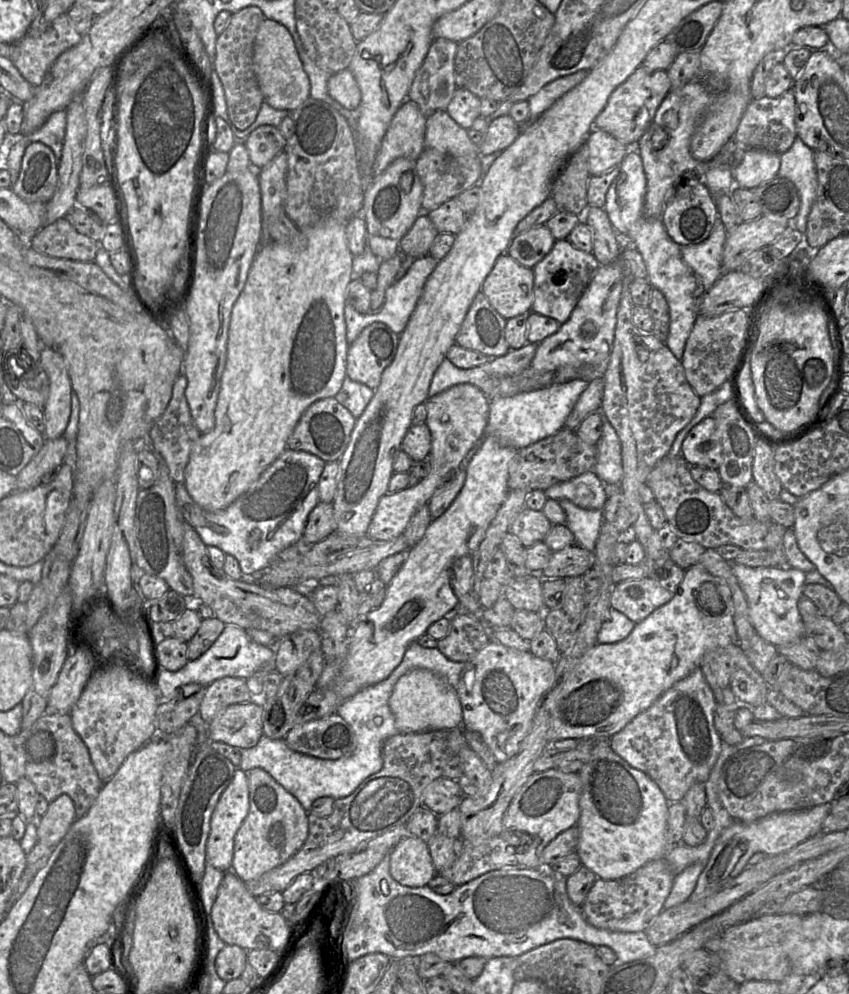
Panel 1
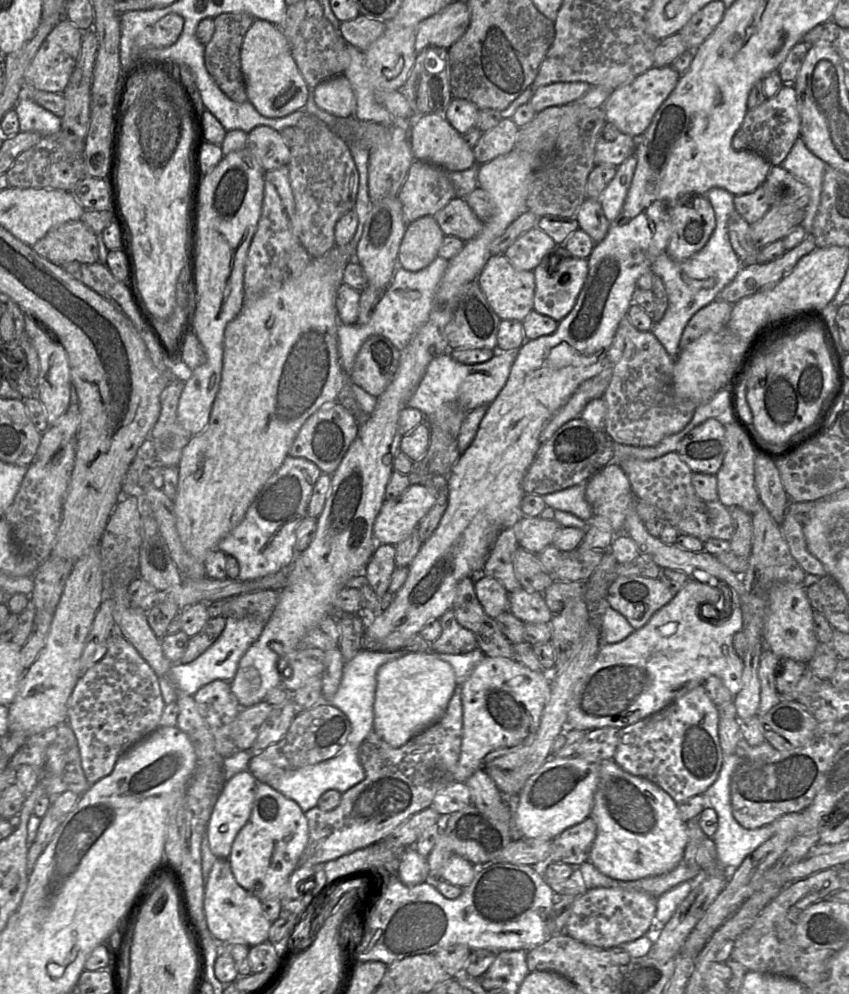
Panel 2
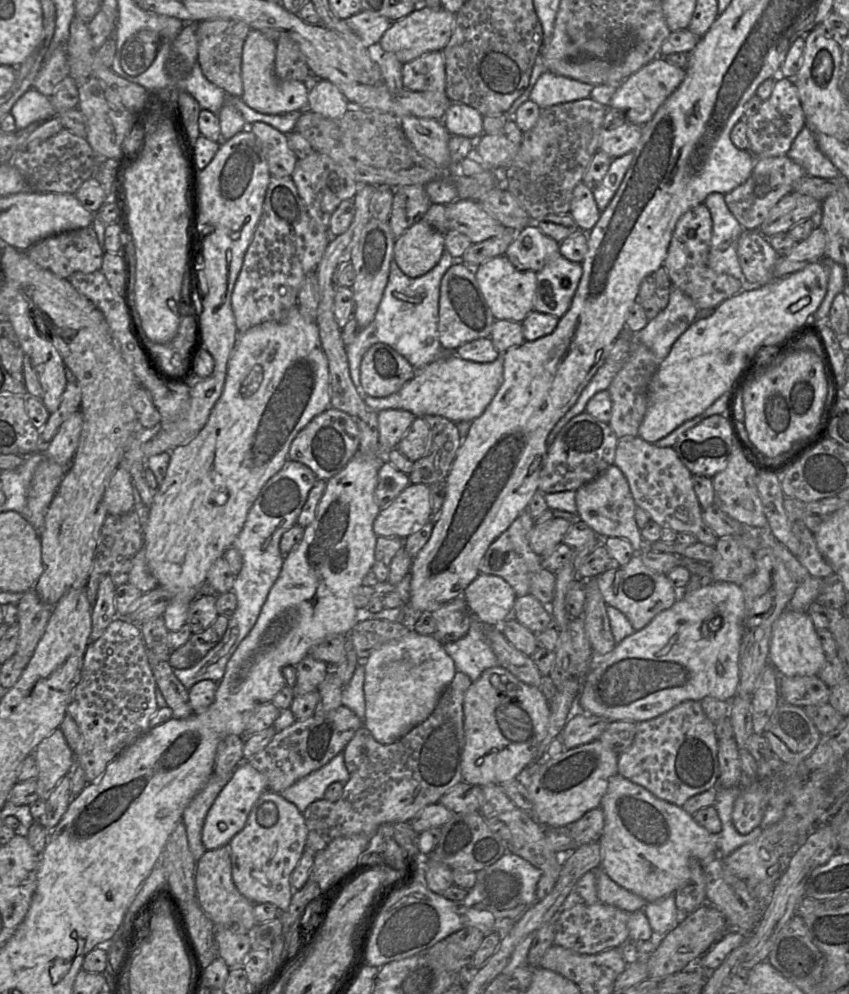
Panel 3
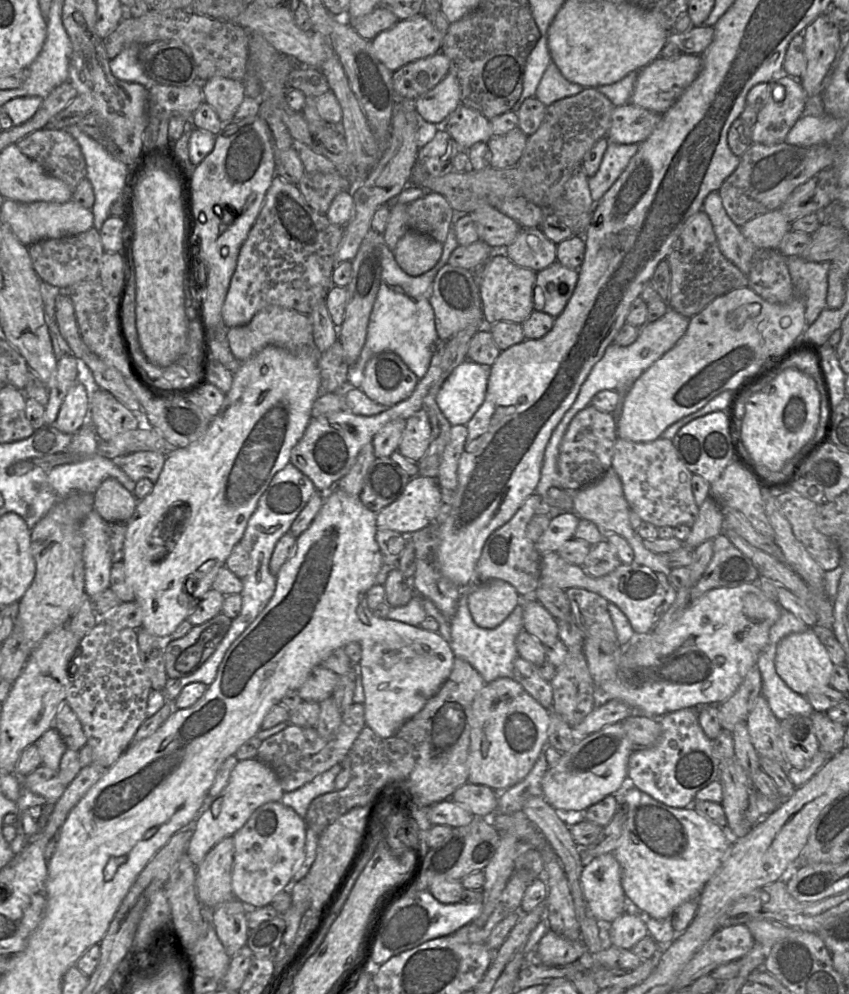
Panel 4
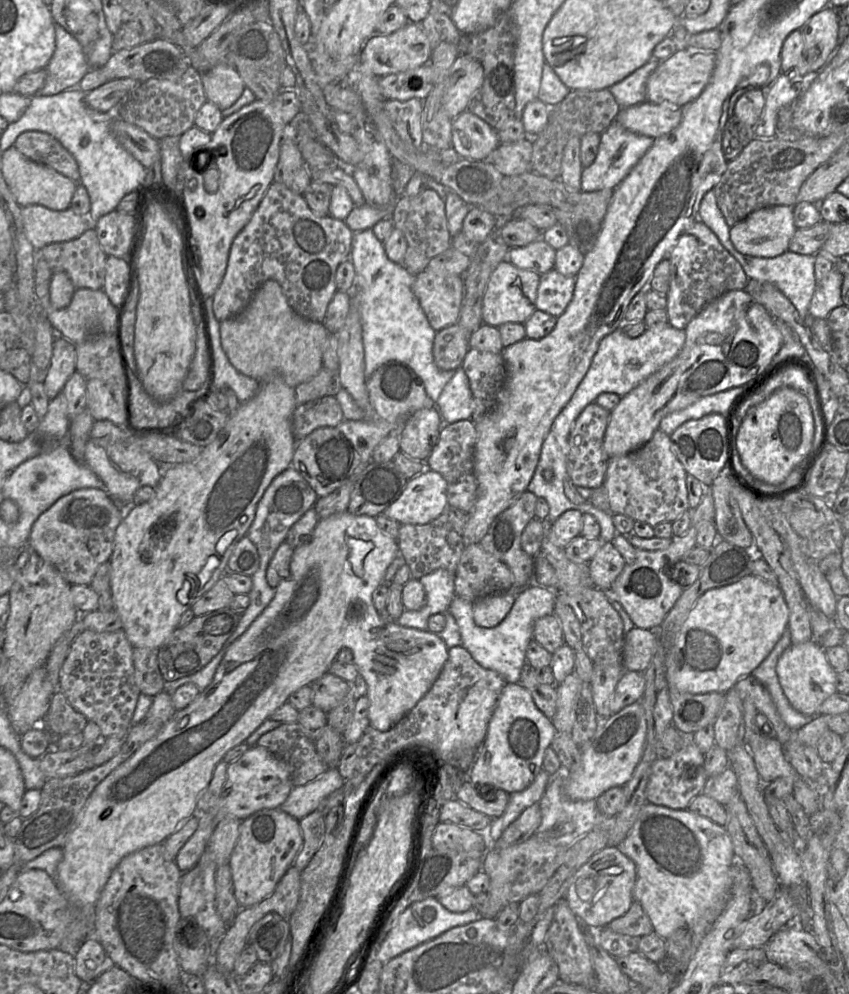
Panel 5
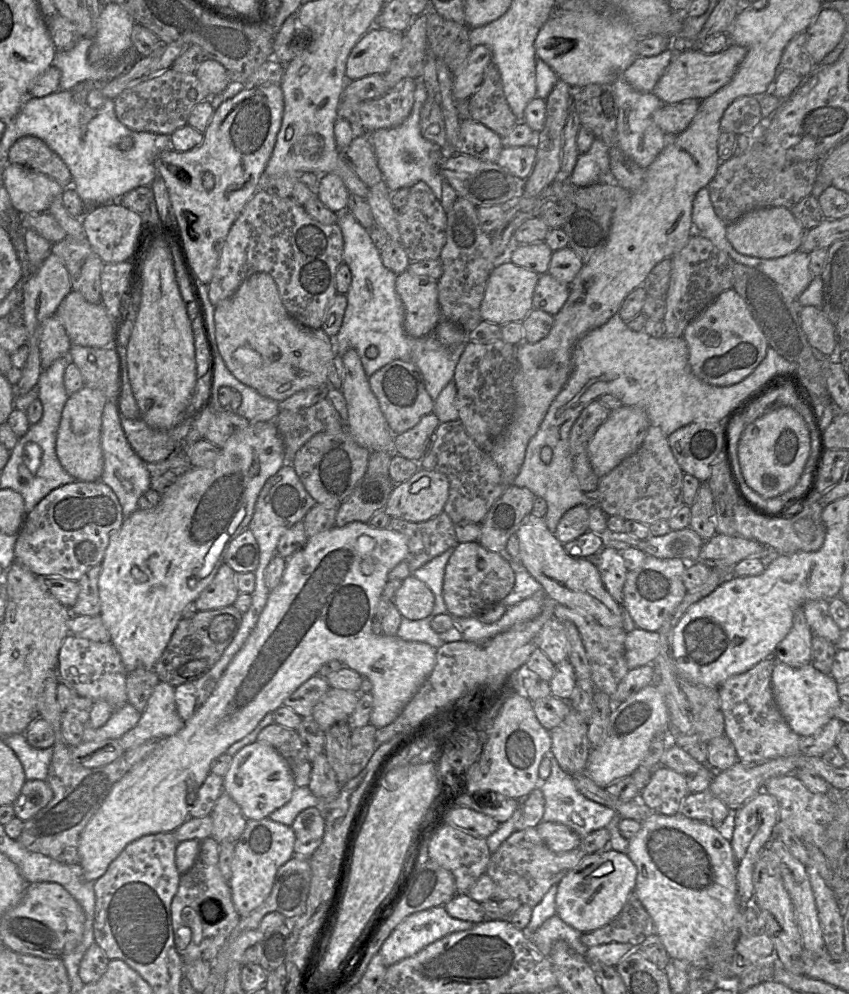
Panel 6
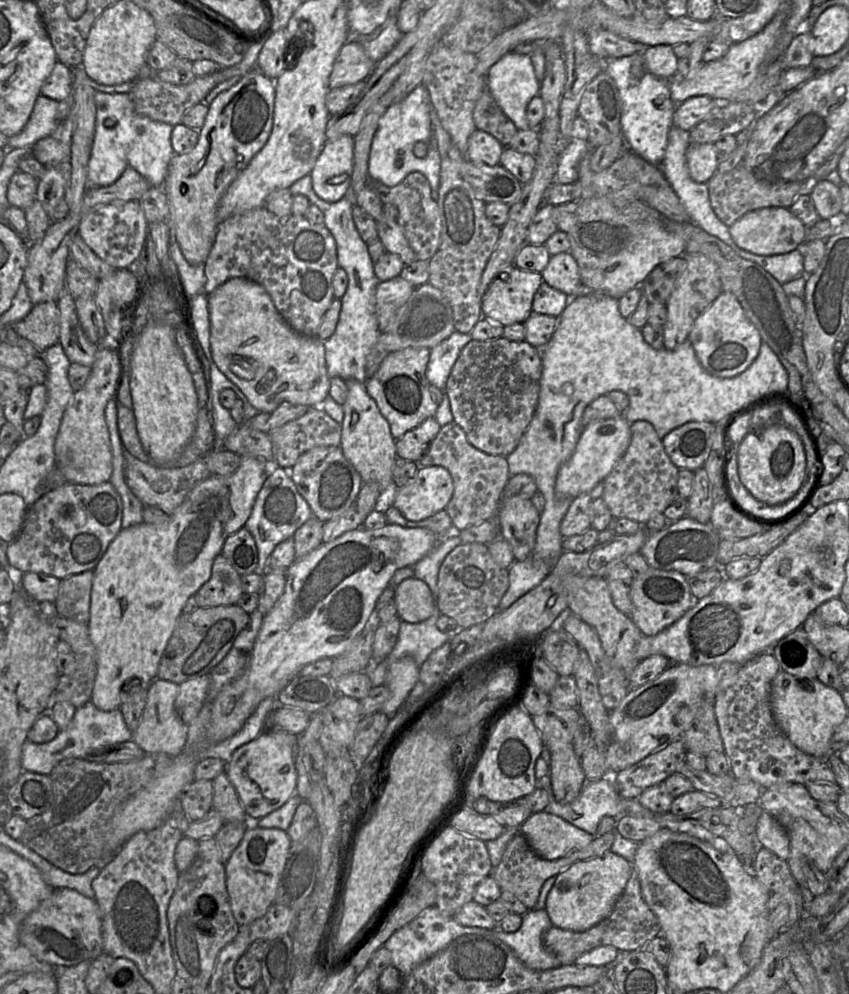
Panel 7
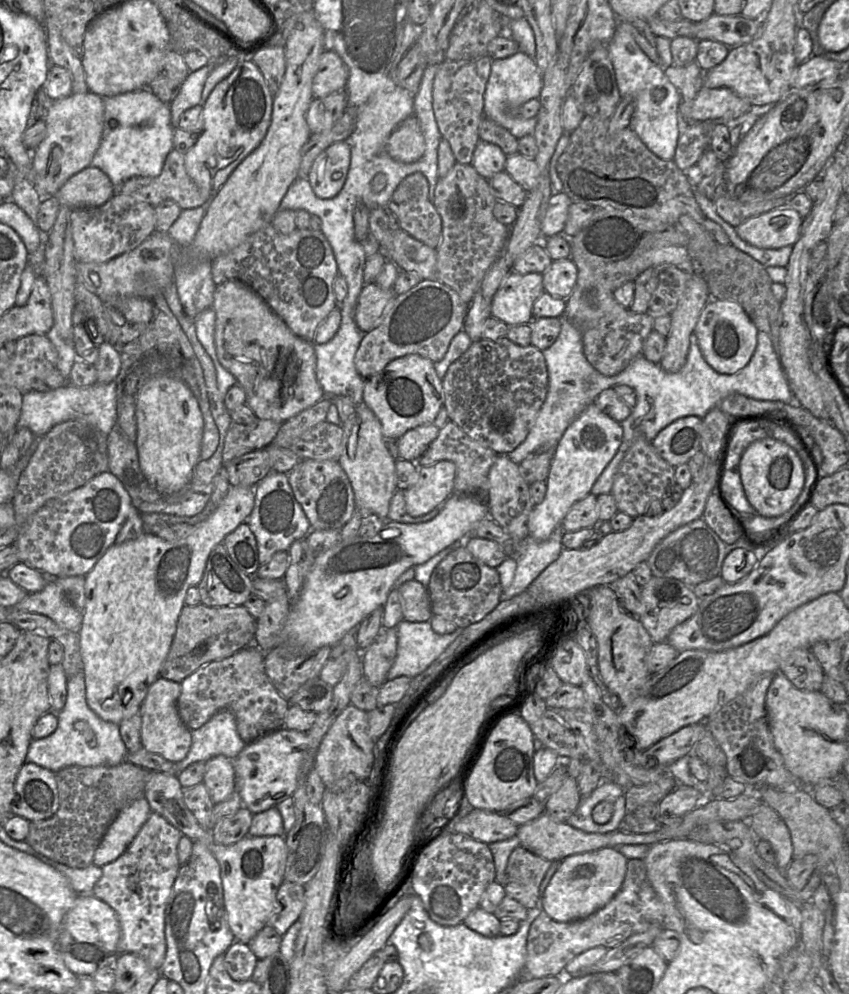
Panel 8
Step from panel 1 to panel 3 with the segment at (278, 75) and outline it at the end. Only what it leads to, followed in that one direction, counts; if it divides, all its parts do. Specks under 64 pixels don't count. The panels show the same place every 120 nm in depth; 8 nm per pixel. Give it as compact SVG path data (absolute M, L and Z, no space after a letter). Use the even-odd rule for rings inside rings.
M250 29L243 45L241 77L243 83L242 101L263 114L286 114L308 110L310 85L300 81L282 81L275 74L276 42L259 30Z

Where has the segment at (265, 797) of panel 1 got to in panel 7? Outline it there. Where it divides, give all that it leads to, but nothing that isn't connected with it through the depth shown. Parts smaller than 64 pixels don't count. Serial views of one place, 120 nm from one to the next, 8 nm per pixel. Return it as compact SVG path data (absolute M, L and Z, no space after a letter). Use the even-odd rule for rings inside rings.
M246 817L244 823L247 829L244 836L229 860L225 863L226 888L230 908L239 926L248 925L256 919L261 918L274 903L280 877L284 870L291 846L291 840L286 831L278 828L260 828L256 825L258 820L248 819Z

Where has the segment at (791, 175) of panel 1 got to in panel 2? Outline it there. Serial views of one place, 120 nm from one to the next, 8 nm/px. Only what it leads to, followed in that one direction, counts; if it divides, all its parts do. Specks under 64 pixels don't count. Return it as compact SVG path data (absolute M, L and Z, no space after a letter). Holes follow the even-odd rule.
M798 137L780 166L810 188L810 200L804 208L805 217L801 225L807 234L811 234L812 224L820 205L822 180L827 164L814 155L802 138Z

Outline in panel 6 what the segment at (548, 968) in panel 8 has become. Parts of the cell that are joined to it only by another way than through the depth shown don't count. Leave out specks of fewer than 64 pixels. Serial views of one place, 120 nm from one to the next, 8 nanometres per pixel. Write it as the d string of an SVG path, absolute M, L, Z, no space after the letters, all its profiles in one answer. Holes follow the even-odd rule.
M633 890L615 918L594 931L582 933L580 940L588 948L610 942L627 943L637 948L654 933L653 921Z

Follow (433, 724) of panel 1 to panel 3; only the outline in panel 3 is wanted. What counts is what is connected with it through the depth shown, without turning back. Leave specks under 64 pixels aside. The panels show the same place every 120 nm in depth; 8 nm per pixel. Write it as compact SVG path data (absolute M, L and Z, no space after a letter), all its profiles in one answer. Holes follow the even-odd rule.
M410 630L404 637L399 640L386 643L375 650L366 660L364 661L365 666L365 679L364 679L364 696L365 696L365 717L364 727L367 728L373 737L381 744L392 744L407 734L412 728L417 726L426 720L434 711L443 691L453 680L457 670L452 658L447 654L444 649L444 645L435 639L433 635L421 635Z

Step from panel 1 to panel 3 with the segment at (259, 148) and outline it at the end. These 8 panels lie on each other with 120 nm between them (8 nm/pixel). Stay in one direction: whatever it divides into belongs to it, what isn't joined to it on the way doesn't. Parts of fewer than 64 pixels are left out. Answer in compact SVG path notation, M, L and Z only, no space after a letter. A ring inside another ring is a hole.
M263 122L247 128L260 142L270 174L277 178L291 177L298 159L288 145L287 135Z

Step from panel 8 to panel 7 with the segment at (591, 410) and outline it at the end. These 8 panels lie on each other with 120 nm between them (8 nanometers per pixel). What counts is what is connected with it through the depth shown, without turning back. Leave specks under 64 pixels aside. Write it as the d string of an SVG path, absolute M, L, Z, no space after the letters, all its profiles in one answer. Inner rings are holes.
M624 416L596 420L586 425L579 437L574 453L558 470L555 482L557 496L576 498L589 493L609 475L627 450L630 440L630 423Z

